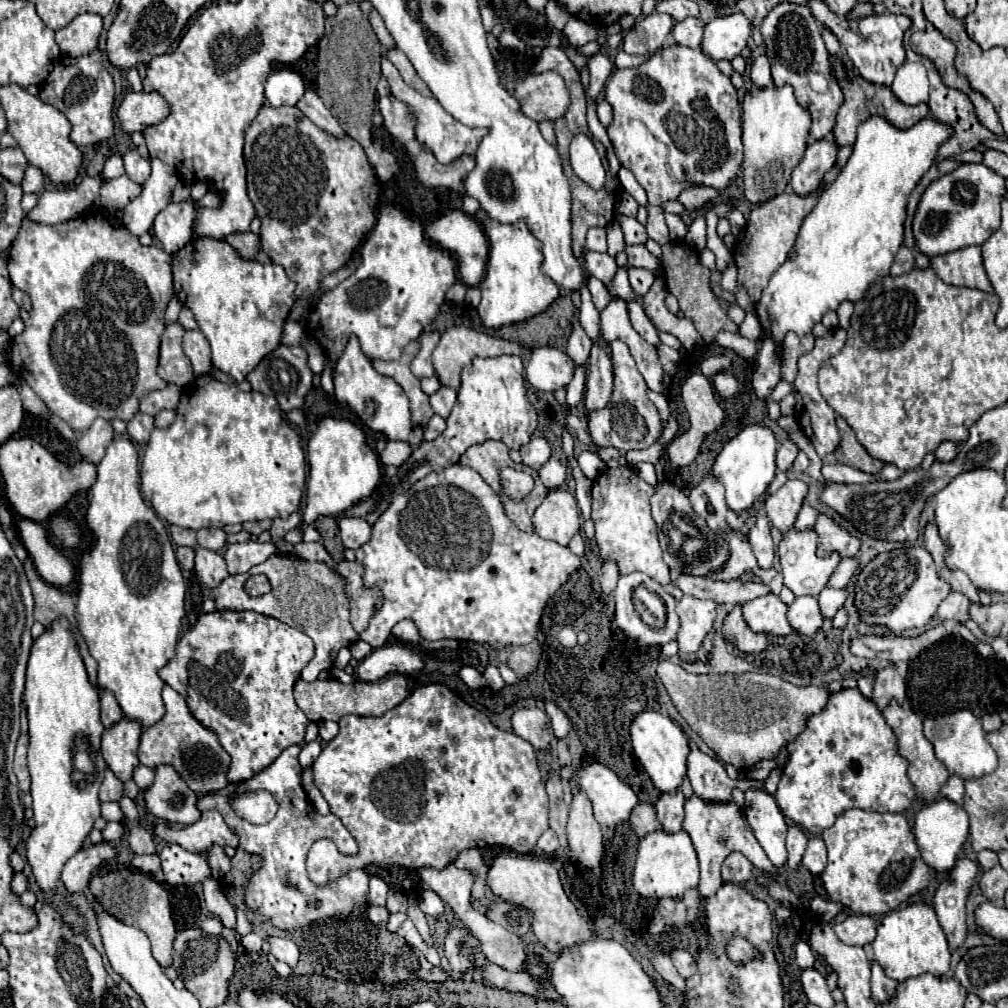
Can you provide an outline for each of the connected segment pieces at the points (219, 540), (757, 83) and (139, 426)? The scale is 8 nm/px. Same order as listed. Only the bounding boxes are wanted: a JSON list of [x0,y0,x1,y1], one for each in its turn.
[[198,528,226,552],[750,56,772,88],[128,412,154,444]]

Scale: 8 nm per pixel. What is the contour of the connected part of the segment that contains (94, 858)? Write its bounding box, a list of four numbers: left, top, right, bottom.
[62,842,116,892]

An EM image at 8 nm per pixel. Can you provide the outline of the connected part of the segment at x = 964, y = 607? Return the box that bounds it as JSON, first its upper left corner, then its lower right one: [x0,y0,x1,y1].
[936,592,968,622]

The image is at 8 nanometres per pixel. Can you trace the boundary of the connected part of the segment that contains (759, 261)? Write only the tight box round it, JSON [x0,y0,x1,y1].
[734,168,840,302]

